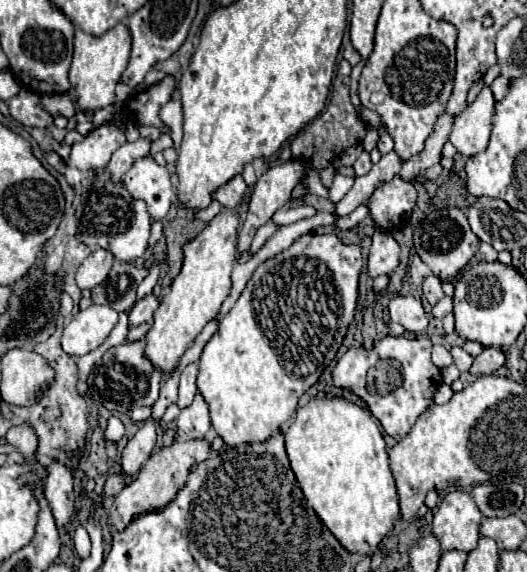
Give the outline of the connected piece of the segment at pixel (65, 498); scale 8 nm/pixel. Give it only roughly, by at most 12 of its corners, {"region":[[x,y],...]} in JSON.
{"region":[[58,460],[46,466],[46,500],[56,524],[74,514],[72,472]]}

